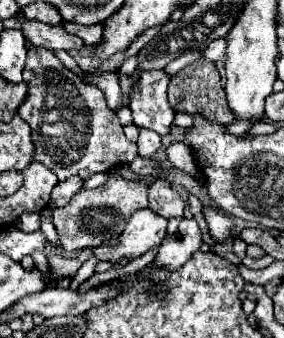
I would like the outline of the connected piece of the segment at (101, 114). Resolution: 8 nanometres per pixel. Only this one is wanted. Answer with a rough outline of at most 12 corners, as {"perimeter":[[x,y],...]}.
{"perimeter":[[29,47],[17,113],[59,181],[139,155],[105,93]]}

